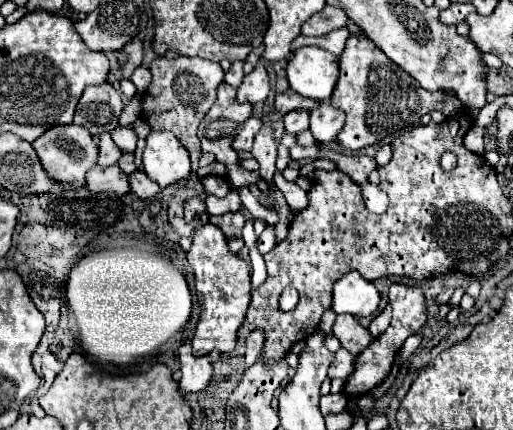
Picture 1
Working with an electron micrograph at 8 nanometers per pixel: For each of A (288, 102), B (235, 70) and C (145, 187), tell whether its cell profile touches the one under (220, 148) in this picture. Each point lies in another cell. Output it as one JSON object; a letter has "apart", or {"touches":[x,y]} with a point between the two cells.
{"A":"apart","B":{"touches":[230,85]},"C":"apart"}

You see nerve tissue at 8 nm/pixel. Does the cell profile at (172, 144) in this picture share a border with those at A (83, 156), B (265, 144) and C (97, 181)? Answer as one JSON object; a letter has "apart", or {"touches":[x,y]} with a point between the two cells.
{"A":"apart","B":"apart","C":"apart"}

